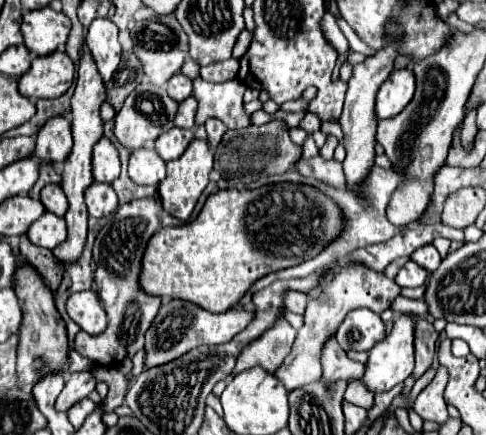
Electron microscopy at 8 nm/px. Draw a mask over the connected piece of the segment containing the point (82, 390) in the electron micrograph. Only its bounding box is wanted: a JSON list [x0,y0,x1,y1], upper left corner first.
[56,371,96,411]

